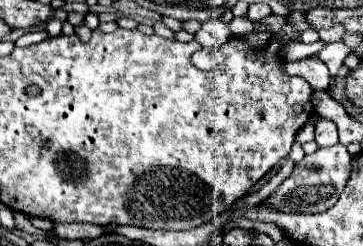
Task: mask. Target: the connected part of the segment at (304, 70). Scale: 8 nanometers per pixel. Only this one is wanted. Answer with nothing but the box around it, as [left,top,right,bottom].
[286,57,330,91]

